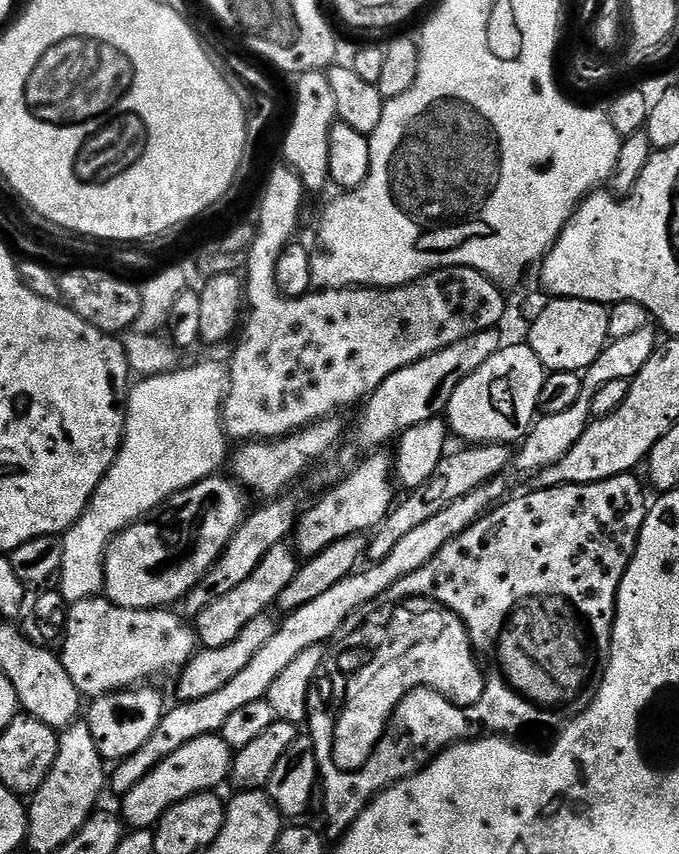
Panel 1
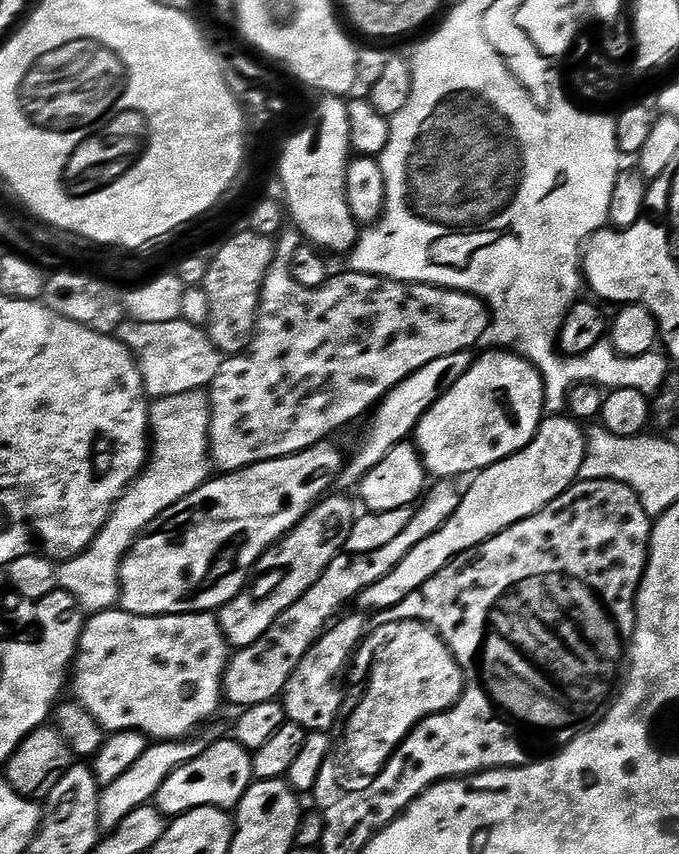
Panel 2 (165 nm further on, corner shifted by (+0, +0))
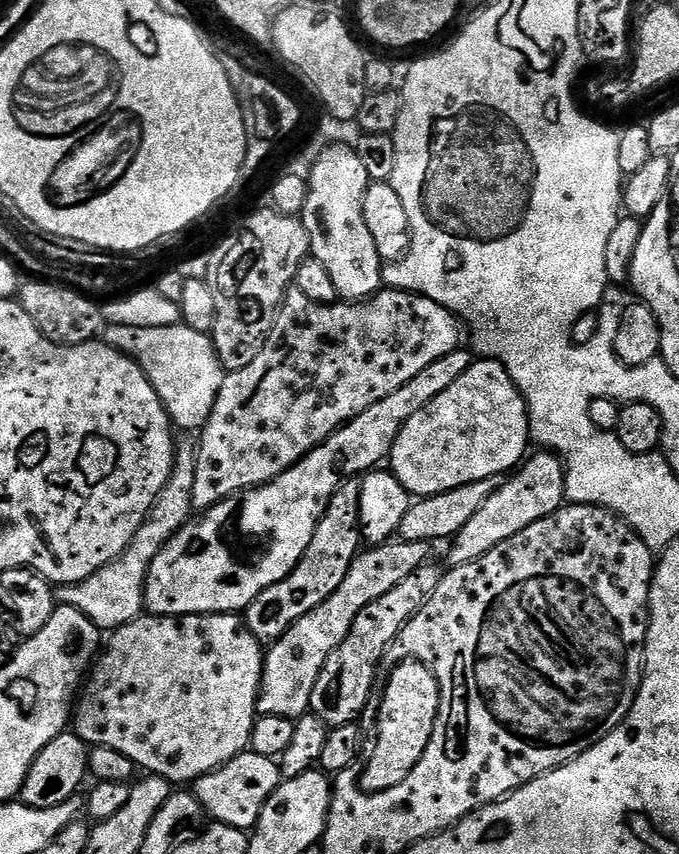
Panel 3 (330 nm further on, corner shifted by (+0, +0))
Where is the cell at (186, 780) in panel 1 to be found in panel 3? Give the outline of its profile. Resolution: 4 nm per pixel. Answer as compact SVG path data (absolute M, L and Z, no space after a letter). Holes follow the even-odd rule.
M245 750L230 758L230 762L226 762L215 772L199 776L194 782L194 795L213 821L251 830L262 814L262 806L281 782L280 765L273 757Z

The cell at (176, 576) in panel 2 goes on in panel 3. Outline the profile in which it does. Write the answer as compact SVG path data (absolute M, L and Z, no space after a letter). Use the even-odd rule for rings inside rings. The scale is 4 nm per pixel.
M467 347L456 348L450 354L442 354L426 370L421 370L406 382L394 394L386 394L382 402L374 402L362 414L337 428L330 438L323 440L318 447L310 450L290 470L286 470L269 484L257 488L247 488L236 496L231 496L201 511L195 518L189 519L175 534L158 550L154 562L150 562L150 570L144 583L144 607L150 616L213 616L219 612L229 614L243 613L262 594L264 588L282 582L298 566L302 554L306 554L306 546L310 546L310 538L314 538L314 530L318 522L326 514L334 494L341 484L349 478L367 474L389 459L392 447L406 422L426 402L434 402L446 386L458 382L466 370L470 370L474 356Z

